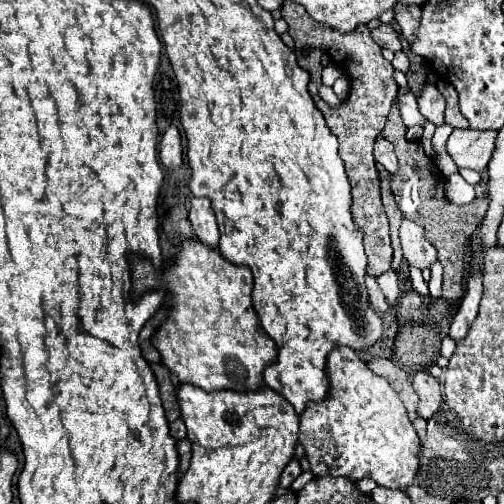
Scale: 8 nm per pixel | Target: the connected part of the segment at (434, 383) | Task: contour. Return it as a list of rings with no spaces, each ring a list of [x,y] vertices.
[[[419,371],[413,375],[413,389],[419,395],[417,413],[423,419],[429,419],[441,405],[441,387],[439,381],[427,371]]]

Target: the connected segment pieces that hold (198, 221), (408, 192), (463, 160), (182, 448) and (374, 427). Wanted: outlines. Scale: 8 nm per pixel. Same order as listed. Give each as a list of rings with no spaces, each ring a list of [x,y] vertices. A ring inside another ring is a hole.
[[[191,199],[191,207],[189,207],[189,221],[193,225],[193,235],[205,243],[207,247],[215,249],[217,241],[219,241],[219,229],[217,229],[217,221],[215,221],[215,213],[211,209],[211,201],[209,199]]]
[[[393,101],[393,105],[391,105],[391,113],[389,113],[389,121],[383,129],[383,137],[395,145],[397,159],[399,159],[399,173],[391,175],[391,189],[393,189],[395,201],[407,219],[413,219],[415,223],[425,227],[425,235],[427,235],[429,243],[437,249],[439,261],[445,269],[443,299],[457,301],[463,297],[463,291],[465,291],[463,283],[465,283],[467,243],[469,243],[471,233],[477,229],[479,221],[483,219],[483,215],[487,211],[487,195],[479,195],[471,203],[471,207],[455,207],[453,203],[447,201],[443,191],[437,191],[437,183],[441,181],[441,171],[425,155],[423,145],[419,141],[405,139],[405,125],[403,125],[397,101]]]
[[[453,129],[447,141],[447,153],[457,167],[485,171],[495,149],[497,131],[475,131],[475,129]]]
[[[181,439],[177,443],[177,449],[179,449],[179,459],[181,459],[181,469],[179,469],[179,475],[183,475],[189,467],[189,461],[191,461],[191,443],[187,439]]]
[[[335,347],[329,353],[327,379],[327,397],[309,403],[301,413],[299,443],[305,447],[313,475],[349,477],[353,481],[369,477],[377,485],[405,491],[417,471],[421,441],[399,395],[349,347]]]

